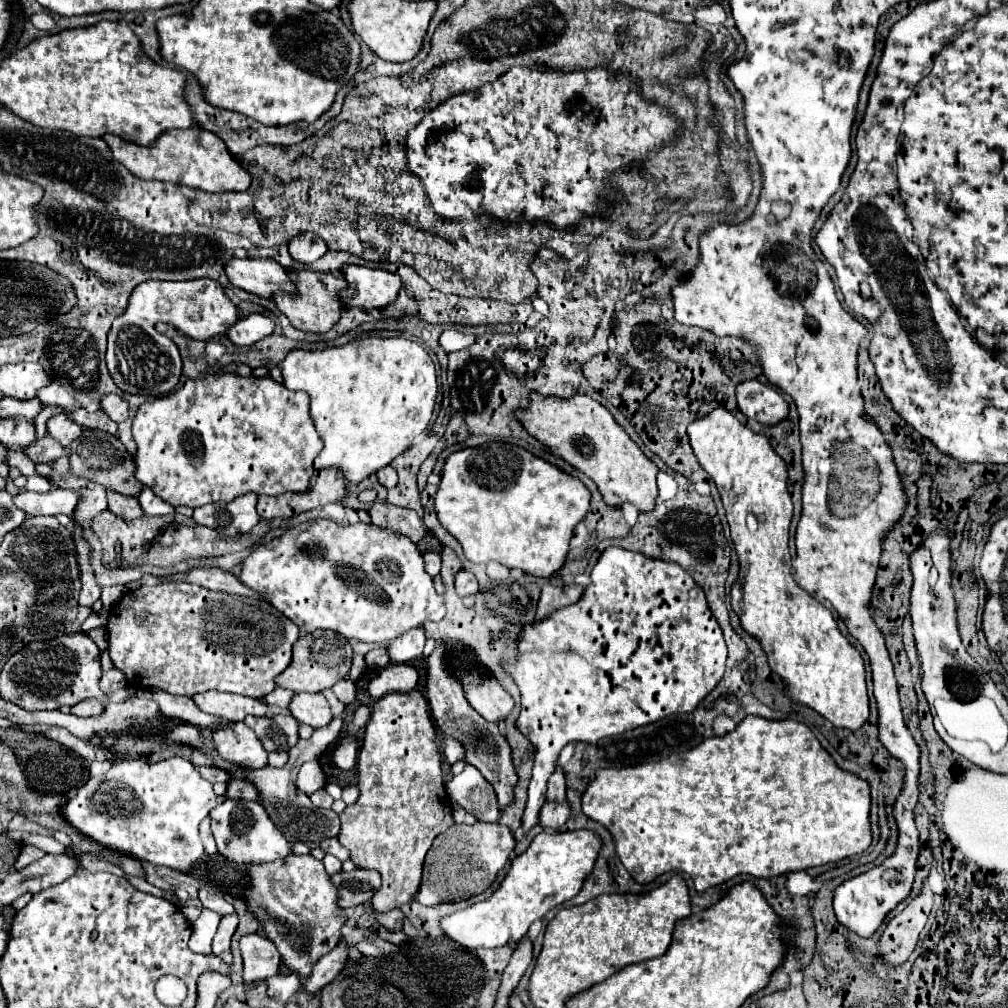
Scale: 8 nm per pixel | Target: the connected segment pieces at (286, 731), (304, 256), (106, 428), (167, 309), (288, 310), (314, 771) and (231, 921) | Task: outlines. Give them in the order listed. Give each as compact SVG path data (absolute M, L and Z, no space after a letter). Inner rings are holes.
M277 714L273 718L247 716L243 720L261 740L267 752L289 752L299 740L299 724L293 716Z
M301 234L289 240L289 254L299 264L313 264L327 252L327 244L315 234Z
M77 410L77 412L67 412L67 416L71 420L75 420L77 424L81 424L83 428L91 428L91 430L103 430L103 432L109 432L109 434L115 434L117 432L117 424L103 412L103 410L97 410L97 412L87 412L87 410Z
M201 278L191 282L163 282L163 280L147 280L135 286L129 306L123 314L129 314L131 320L145 320L149 324L165 322L173 324L179 332L185 332L193 340L211 340L213 336L221 336L239 320L237 306L225 296L223 286L219 282Z
M289 270L289 276L293 284L297 286L297 296L289 294L275 294L273 300L277 308L289 318L289 322L303 330L303 332L313 332L313 334L323 334L329 332L341 318L341 300L339 300L339 290L347 288L347 280L341 280L333 274L321 274L321 272L311 272L311 270L301 270L299 274L295 270Z
M303 764L301 774L297 776L297 786L309 796L325 786L325 774L319 764Z
M229 914L229 916L223 916L221 922L219 922L219 928L217 928L217 934L213 938L213 954L219 956L223 962L231 964L233 962L233 956L231 956L231 950L229 950L229 942L231 942L231 936L237 928L237 914Z

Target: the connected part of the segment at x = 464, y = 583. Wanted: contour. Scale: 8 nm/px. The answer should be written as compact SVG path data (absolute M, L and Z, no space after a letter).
M459 570L459 574L455 576L455 590L459 596L469 596L469 594L479 592L477 578L467 570Z

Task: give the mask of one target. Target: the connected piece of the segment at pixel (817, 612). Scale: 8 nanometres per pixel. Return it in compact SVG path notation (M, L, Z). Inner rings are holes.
M717 408L711 414L691 422L687 426L687 436L699 464L715 480L727 510L731 538L735 542L741 564L739 582L735 582L733 586L733 610L739 614L743 628L761 642L771 670L787 682L787 694L791 696L791 700L817 710L837 728L861 728L869 718L869 696L865 686L863 658L859 650L839 632L831 610L819 604L791 576L789 524L793 516L793 502L787 490L785 460L771 448L769 440L763 434L749 430L725 408ZM749 516L757 520L757 528L749 528Z

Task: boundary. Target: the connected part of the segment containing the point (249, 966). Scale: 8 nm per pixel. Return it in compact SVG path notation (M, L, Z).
M255 932L247 934L239 942L239 950L243 956L243 980L245 982L257 982L257 980L267 980L279 972L279 952L275 944Z

